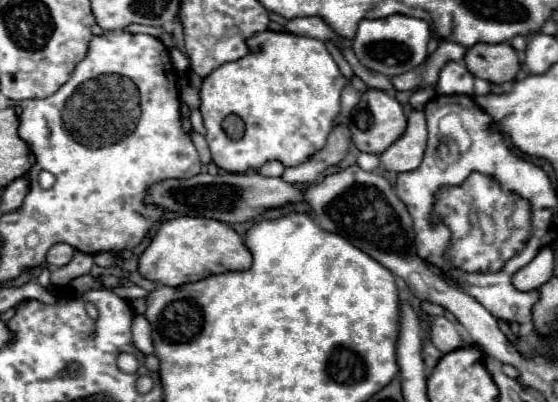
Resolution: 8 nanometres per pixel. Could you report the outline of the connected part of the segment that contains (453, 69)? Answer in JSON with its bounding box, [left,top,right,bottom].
[436,61,474,95]

